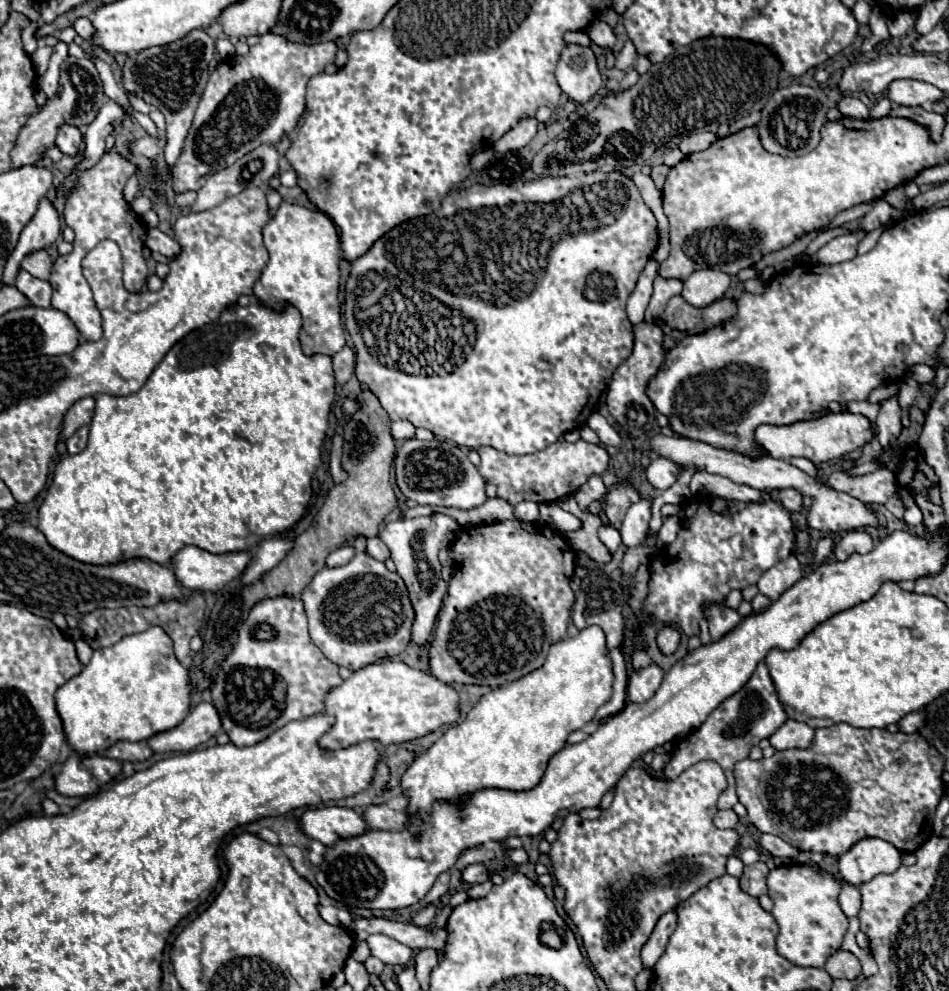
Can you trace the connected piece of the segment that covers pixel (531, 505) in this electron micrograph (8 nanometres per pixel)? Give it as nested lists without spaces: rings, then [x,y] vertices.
[[[522,501],[522,503],[516,505],[514,513],[516,513],[516,517],[518,517],[520,521],[532,523],[532,521],[538,519],[538,503],[534,503],[534,501]]]

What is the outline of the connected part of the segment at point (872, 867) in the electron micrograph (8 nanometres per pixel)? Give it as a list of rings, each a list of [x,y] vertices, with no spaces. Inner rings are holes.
[[[862,839],[850,851],[840,855],[838,869],[850,885],[868,883],[880,873],[894,873],[902,865],[902,853],[884,839]]]

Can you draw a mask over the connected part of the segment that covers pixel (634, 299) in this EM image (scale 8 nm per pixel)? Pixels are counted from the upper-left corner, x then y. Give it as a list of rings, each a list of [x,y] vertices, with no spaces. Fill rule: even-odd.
[[[650,259],[638,279],[636,289],[632,291],[632,295],[628,299],[628,317],[630,317],[632,325],[642,323],[642,319],[644,319],[644,309],[652,295],[652,281],[656,277],[656,269],[658,269],[658,263],[654,259]]]

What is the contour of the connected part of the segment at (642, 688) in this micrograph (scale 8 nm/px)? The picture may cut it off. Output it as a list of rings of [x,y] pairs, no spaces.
[[[656,663],[640,671],[632,671],[628,675],[628,699],[634,703],[644,703],[662,685],[662,677],[664,677],[664,671]]]

